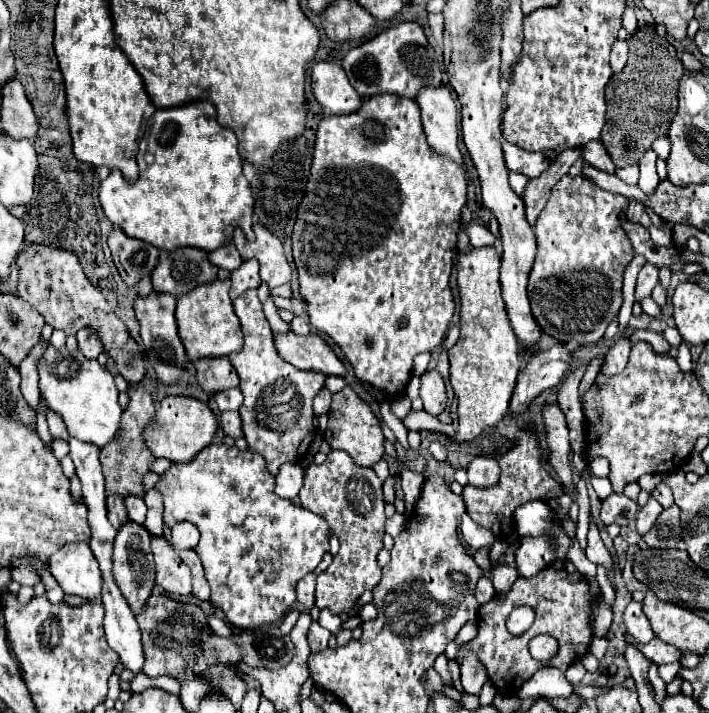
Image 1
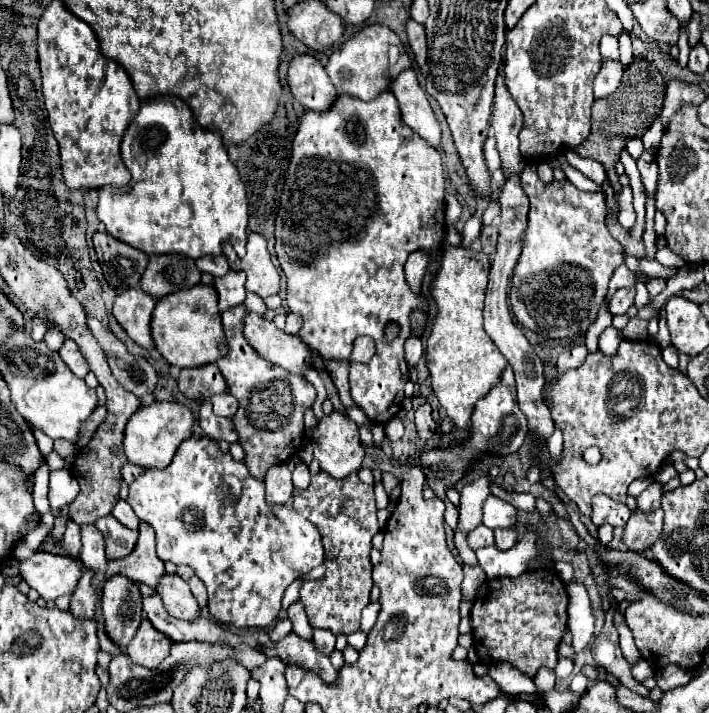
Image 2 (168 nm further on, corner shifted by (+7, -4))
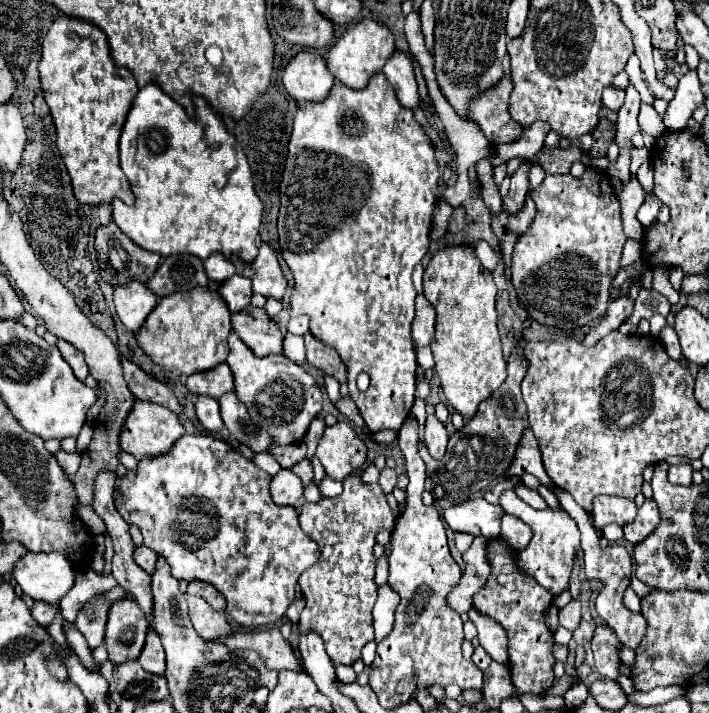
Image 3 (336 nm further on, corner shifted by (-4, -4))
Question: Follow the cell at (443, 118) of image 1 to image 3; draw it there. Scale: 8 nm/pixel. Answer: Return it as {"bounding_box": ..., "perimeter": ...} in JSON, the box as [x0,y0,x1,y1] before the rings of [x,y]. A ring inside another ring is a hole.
{"bounding_box":[383,52,421,110],"perimeter":[[[397,52],[395,56],[391,56],[391,60],[383,68],[383,74],[387,76],[391,86],[395,88],[395,94],[397,94],[399,102],[403,104],[403,108],[415,110],[421,106],[413,62],[407,54]]]}

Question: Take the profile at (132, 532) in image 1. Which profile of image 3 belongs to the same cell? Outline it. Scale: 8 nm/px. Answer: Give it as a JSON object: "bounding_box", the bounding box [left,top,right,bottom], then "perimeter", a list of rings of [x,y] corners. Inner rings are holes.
{"bounding_box":[105,598,149,664],"perimeter":[[[121,598],[113,602],[105,632],[109,660],[115,664],[135,660],[143,650],[147,630],[149,622],[133,598]]]}

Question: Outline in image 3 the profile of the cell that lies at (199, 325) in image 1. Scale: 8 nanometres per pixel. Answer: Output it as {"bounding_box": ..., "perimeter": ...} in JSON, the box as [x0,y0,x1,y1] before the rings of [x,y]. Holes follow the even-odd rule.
{"bounding_box":[137,286,231,376],"perimeter":[[[197,286],[193,290],[173,292],[171,296],[161,298],[147,318],[147,324],[143,324],[141,332],[137,334],[137,342],[163,370],[179,370],[181,374],[189,376],[225,362],[229,354],[229,332],[231,312],[225,300],[217,292]]]}

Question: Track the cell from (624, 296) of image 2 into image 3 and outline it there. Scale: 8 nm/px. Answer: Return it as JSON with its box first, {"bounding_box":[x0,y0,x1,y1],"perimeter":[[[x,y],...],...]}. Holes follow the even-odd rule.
{"bounding_box":[583,296,635,348],"perimeter":[[[621,296],[617,300],[613,300],[607,308],[607,316],[603,316],[603,320],[599,320],[591,330],[587,333],[587,336],[583,339],[583,346],[585,348],[591,348],[595,346],[603,336],[607,336],[611,330],[619,328],[631,314],[633,314],[633,306],[635,306],[635,300],[631,300],[629,296]]]}

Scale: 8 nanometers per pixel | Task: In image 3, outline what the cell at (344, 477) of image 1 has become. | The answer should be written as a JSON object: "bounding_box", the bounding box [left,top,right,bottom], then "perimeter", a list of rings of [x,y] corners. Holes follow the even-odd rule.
{"bounding_box":[299,474,395,664],"perimeter":[[[351,474],[343,480],[343,492],[319,502],[303,502],[299,514],[301,528],[319,544],[323,560],[299,578],[305,596],[305,610],[299,620],[299,632],[315,630],[325,640],[325,650],[333,664],[353,664],[361,658],[361,648],[373,640],[373,604],[375,586],[375,536],[379,530],[393,530],[395,514],[379,484],[365,484]]]}

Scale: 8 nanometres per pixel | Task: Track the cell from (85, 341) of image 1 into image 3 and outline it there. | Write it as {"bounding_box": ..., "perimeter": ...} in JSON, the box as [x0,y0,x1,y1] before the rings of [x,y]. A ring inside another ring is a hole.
{"bounding_box":[57,340,89,380],"perimeter":[[[59,340],[59,342],[57,342],[57,348],[59,348],[61,356],[71,364],[75,376],[77,376],[79,380],[85,380],[85,378],[89,376],[89,368],[87,368],[87,364],[85,364],[85,356],[83,356],[75,346],[67,344],[65,340]]]}

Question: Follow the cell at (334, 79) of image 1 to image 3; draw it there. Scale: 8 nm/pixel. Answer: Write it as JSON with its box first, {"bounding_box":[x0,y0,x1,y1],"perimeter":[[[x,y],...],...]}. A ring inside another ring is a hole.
{"bounding_box":[283,52,333,102],"perimeter":[[[299,52],[283,72],[283,86],[297,102],[323,102],[333,84],[327,62],[315,52]]]}

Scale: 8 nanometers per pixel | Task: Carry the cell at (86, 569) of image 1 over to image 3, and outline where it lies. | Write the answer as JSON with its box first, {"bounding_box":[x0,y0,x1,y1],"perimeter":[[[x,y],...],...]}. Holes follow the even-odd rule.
{"bounding_box":[13,552,77,606],"perimeter":[[[29,552],[13,570],[17,584],[33,600],[43,600],[53,606],[73,588],[77,568],[59,552]]]}

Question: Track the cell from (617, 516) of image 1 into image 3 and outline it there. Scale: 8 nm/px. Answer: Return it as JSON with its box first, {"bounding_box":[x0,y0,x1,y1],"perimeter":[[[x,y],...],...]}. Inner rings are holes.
{"bounding_box":[593,496,637,528],"perimeter":[[[597,496],[593,500],[593,524],[597,528],[603,528],[611,522],[625,526],[631,524],[637,516],[637,506],[633,500],[617,498],[617,496]]]}

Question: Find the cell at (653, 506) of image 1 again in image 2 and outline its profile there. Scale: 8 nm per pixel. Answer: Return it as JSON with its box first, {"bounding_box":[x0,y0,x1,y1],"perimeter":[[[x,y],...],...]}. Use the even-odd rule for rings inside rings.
{"bounding_box":[638,482,662,512],"perimeter":[[[652,482],[638,498],[638,508],[644,512],[650,512],[654,508],[660,508],[660,498],[662,498],[662,484],[660,482]]]}

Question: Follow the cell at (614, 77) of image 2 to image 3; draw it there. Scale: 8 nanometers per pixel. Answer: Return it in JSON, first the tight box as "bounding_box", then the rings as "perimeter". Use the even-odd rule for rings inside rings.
{"bounding_box":[603,86,625,110],"perimeter":[[[607,86],[603,90],[603,106],[607,106],[609,110],[619,110],[625,102],[625,90],[623,88],[615,88],[615,86]]]}

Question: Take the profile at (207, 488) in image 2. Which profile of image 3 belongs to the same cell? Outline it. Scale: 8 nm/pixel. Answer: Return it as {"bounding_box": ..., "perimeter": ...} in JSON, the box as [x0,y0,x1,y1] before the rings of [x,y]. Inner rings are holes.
{"bounding_box":[115,434,321,628],"perimeter":[[[185,434],[183,438],[177,440],[175,448],[167,454],[167,456],[157,456],[155,460],[141,460],[137,470],[127,472],[125,478],[117,478],[117,486],[115,486],[115,506],[119,510],[119,514],[125,518],[127,524],[137,524],[143,532],[143,544],[149,546],[151,550],[155,550],[157,554],[165,556],[165,560],[171,566],[171,572],[175,578],[179,580],[203,580],[209,582],[211,586],[215,586],[227,600],[227,608],[225,612],[229,614],[229,618],[233,618],[237,624],[247,626],[247,628],[263,628],[263,626],[273,626],[277,624],[285,610],[289,608],[289,604],[295,600],[295,584],[301,576],[301,572],[305,572],[307,568],[315,566],[321,560],[321,550],[319,544],[315,544],[315,540],[311,540],[299,526],[299,516],[295,508],[283,508],[277,506],[271,496],[269,496],[269,482],[271,476],[263,470],[259,470],[251,460],[243,458],[237,450],[233,450],[223,438],[215,438],[215,436],[203,436],[203,434]]]}

